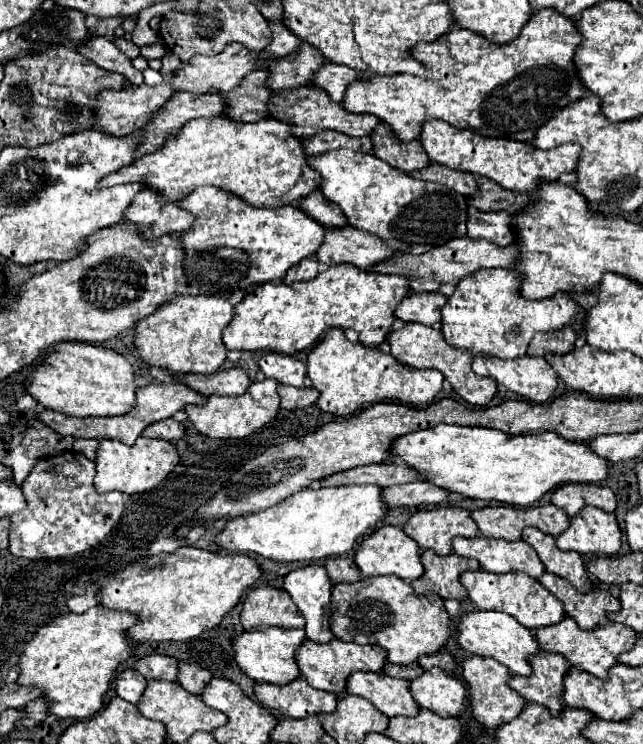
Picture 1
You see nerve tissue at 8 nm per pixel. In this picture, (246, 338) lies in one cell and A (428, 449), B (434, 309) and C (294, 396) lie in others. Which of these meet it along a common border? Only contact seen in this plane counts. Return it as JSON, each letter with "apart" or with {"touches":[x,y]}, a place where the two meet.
{"A":"apart","B":{"touches":[398,305]},"C":"apart"}

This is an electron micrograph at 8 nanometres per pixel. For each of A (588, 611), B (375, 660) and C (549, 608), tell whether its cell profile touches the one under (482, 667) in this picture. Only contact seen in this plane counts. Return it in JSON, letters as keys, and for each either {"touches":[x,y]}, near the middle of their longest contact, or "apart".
{"A":"apart","B":"apart","C":"apart"}

